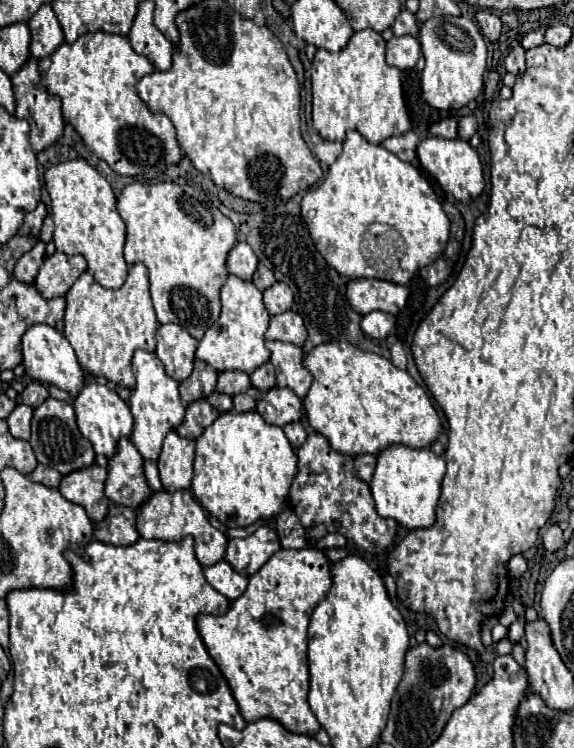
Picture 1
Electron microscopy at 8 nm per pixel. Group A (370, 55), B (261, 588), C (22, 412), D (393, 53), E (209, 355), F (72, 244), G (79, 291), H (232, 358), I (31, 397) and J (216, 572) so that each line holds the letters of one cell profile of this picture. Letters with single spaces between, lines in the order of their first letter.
A
B
C
D
E H
F
G
I
J

